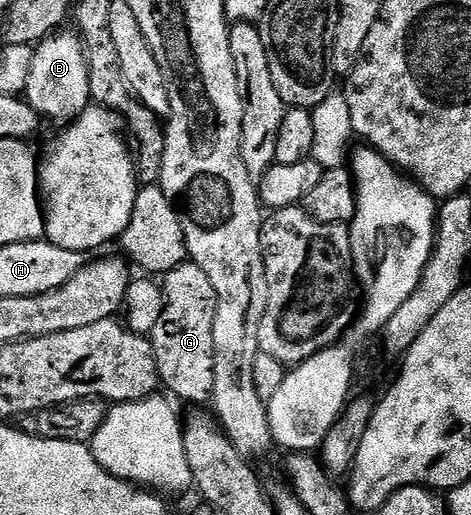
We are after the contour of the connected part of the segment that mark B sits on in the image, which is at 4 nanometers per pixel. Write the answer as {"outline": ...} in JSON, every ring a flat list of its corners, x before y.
{"outline":[[63,33,44,37,43,41,34,47,35,55,29,70,25,101,44,119,56,118,57,121,66,123,78,118,79,113,87,109,91,102,91,68,87,65,84,43,74,33]]}

